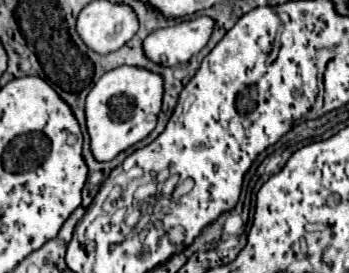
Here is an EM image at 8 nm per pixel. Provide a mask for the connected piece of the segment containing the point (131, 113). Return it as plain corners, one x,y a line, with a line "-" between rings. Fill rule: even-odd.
119,66
99,78
85,102
87,130
93,156
101,162
113,160
119,152
137,144
157,126
157,114
163,106
163,76
137,66

